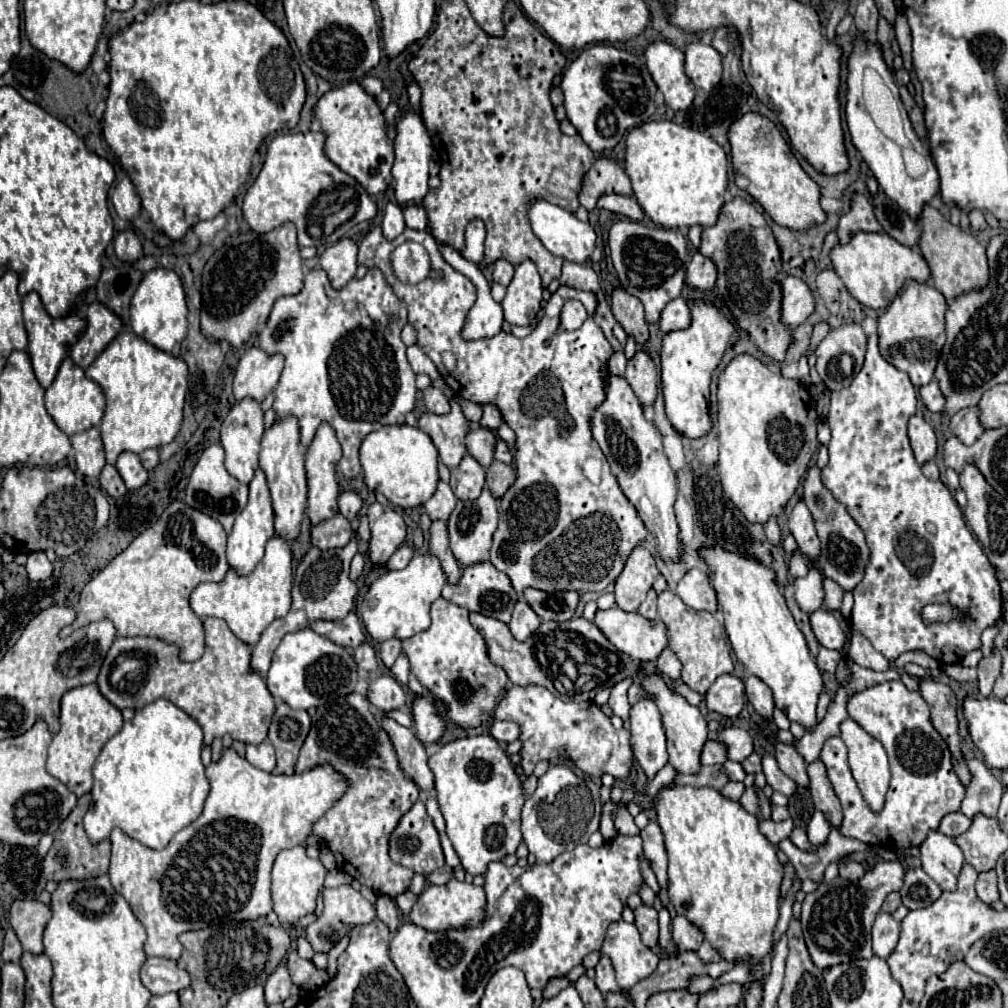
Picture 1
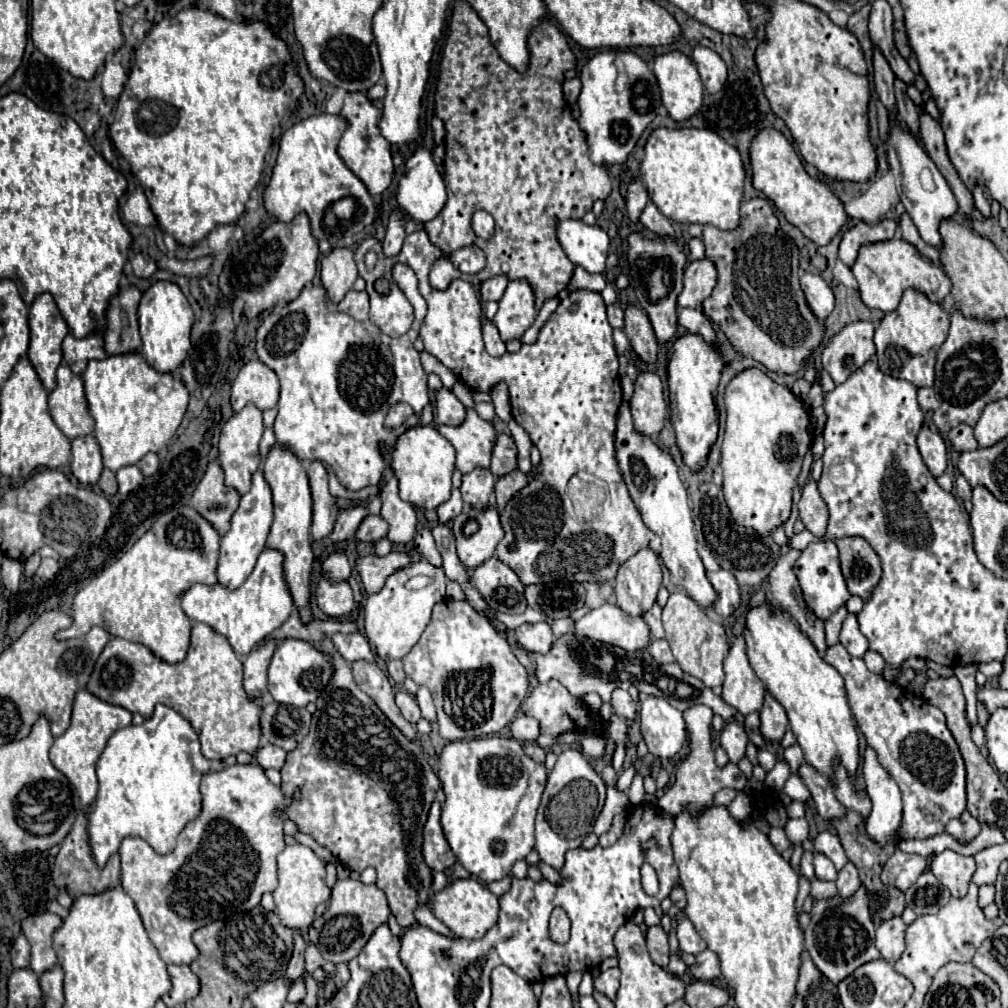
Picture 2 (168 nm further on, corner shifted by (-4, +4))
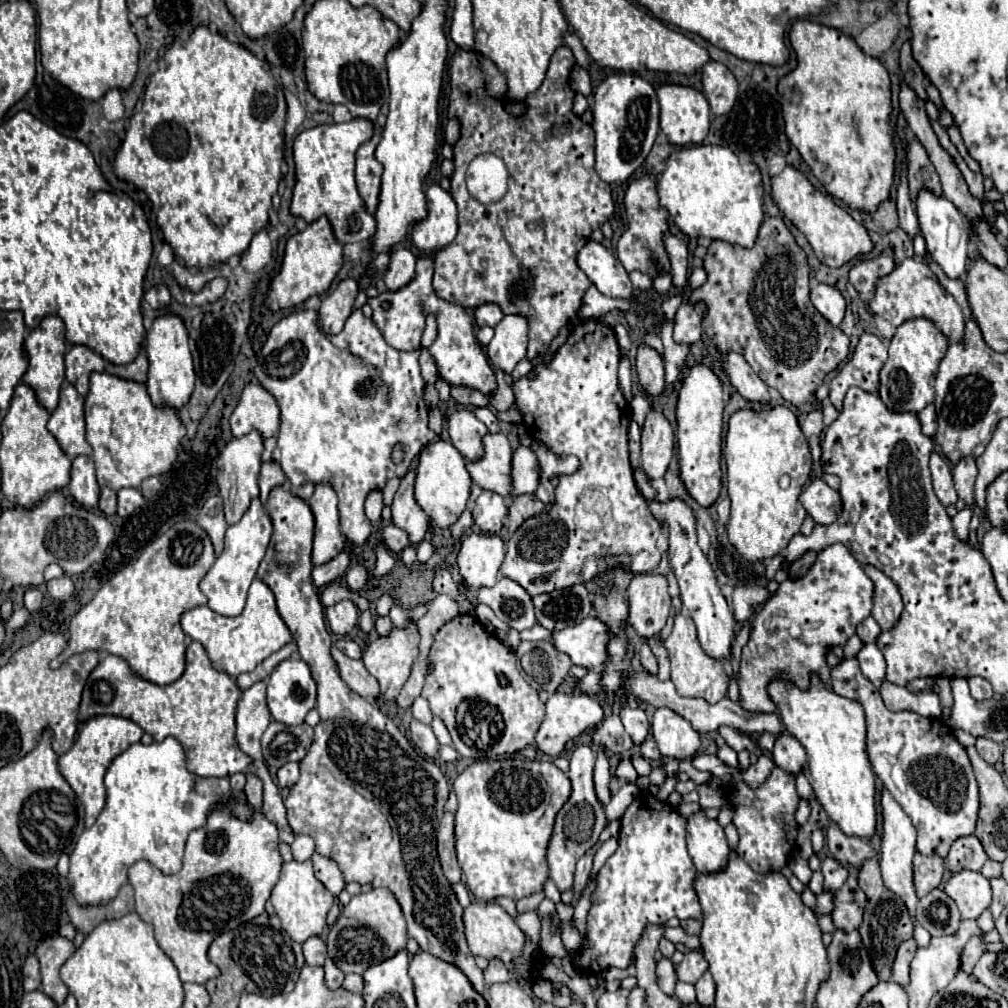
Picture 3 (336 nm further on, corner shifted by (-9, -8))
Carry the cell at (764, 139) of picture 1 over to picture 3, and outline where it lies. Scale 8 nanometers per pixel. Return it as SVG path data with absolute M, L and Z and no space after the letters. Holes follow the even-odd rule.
M787 164L781 174L771 176L771 198L783 216L789 218L797 230L805 234L815 256L831 268L839 268L857 254L867 254L873 248L865 226L855 222L843 208L839 208L831 196L815 190L815 186L791 164Z

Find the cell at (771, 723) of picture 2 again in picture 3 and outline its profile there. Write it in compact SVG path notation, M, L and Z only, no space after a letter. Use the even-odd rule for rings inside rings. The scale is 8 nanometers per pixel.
M781 732L781 736L775 738L775 746L773 746L773 752L771 752L775 764L789 772L789 774L797 774L801 772L803 764L807 762L807 756L805 756L805 750L803 746L799 744L799 740L795 736L791 736L789 732Z

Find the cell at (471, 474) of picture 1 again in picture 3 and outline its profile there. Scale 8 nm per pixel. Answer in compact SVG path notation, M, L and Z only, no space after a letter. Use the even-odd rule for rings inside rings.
M483 490L473 508L473 520L483 532L497 534L503 526L503 518L507 516L507 504L497 492Z

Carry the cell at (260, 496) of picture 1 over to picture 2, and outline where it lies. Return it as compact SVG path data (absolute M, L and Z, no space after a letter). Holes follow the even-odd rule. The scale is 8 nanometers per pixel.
M258 470L252 476L250 492L240 498L240 506L230 518L230 530L220 540L220 558L216 568L218 584L222 584L228 590L236 590L250 576L258 554L264 550L270 524L272 524L272 492L264 480L262 470Z

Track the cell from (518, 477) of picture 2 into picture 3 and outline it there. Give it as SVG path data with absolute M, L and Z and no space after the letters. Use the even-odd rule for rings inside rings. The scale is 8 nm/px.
M535 494L515 496L511 500L511 504L509 504L509 514L507 514L507 528L509 528L509 532L515 532L525 518L541 512L543 508L545 508L543 502L537 500Z

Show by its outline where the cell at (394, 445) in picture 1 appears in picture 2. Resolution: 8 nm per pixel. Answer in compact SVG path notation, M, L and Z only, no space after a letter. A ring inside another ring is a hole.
M416 426L404 432L392 450L386 450L394 476L400 480L400 498L418 506L436 510L450 498L452 474L454 474L454 446L440 436L436 426Z

